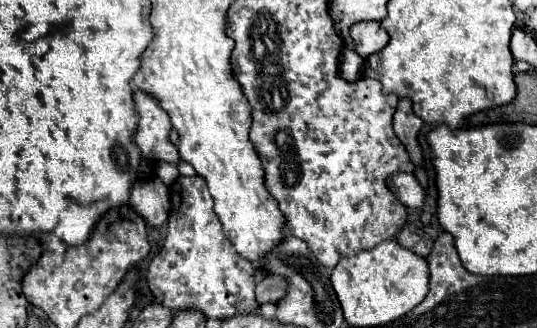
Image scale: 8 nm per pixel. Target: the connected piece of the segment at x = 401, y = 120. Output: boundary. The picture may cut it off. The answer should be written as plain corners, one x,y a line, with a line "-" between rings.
400,98
398,108
394,112
394,132
404,144
414,164
422,164
422,148
418,144
418,132
422,128
422,120
412,112
412,100

